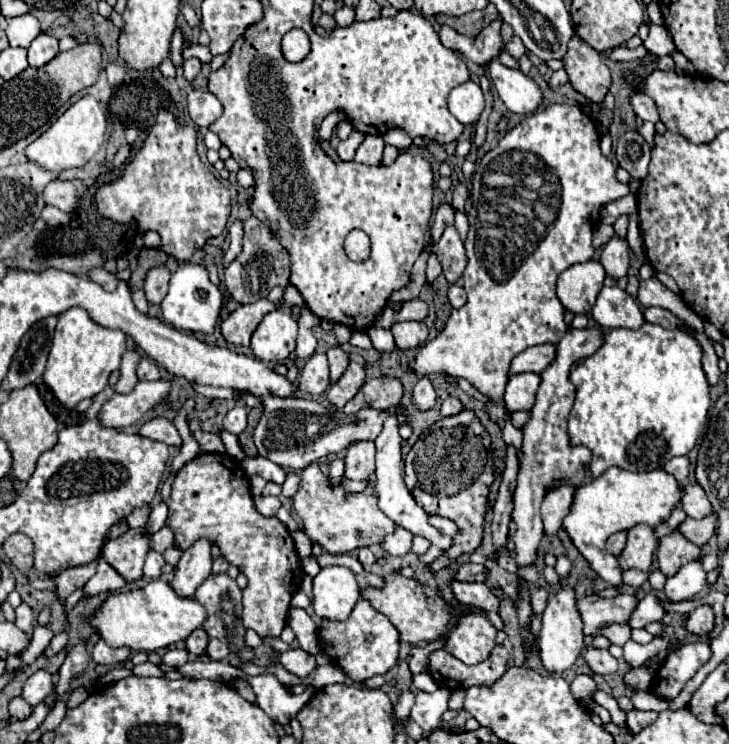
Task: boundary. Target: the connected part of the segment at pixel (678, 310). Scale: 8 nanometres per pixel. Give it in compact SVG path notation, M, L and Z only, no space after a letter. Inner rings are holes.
M649 279L649 281L641 281L639 285L639 293L637 299L641 303L641 307L663 307L673 311L675 315L679 315L681 319L685 319L691 327L695 327L697 331L703 331L703 319L699 315L695 315L685 303L683 299L669 291L659 279Z

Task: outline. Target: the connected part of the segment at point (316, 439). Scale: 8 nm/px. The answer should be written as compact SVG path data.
M259 397L263 403L263 415L259 425L253 431L253 441L261 457L277 463L283 469L301 471L313 461L319 461L327 455L337 455L357 441L375 441L383 429L387 417L395 415L399 425L409 423L409 415L403 405L389 407L385 411L367 407L357 413L345 415L341 409L327 409L309 399L295 397Z

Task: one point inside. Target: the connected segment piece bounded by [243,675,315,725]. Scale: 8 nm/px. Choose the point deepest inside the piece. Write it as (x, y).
(271, 697)

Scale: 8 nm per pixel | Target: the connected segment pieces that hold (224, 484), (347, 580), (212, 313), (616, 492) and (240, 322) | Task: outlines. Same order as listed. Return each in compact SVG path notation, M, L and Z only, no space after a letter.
M225 453L197 455L179 469L167 507L167 527L175 533L175 547L185 551L197 539L215 543L221 555L247 577L247 587L243 589L243 625L255 629L259 637L279 637L287 623L291 597L301 587L305 571L287 527L275 515L263 517L255 509L241 463Z
M323 567L313 581L313 609L319 617L343 621L359 599L355 573L347 567Z
M181 263L177 271L171 275L169 281L169 293L165 295L161 303L161 313L165 323L169 323L175 329L183 331L201 331L201 333L211 333L213 327L219 321L219 311L221 311L221 293L217 285L213 285L207 277L207 269L203 265L193 265L193 263Z
M611 467L597 479L591 479L589 483L577 487L573 509L563 519L563 527L573 539L575 547L581 551L581 555L597 571L597 575L609 585L621 589L623 579L621 579L619 563L613 555L605 551L607 537L617 531L627 531L641 523L649 527L657 527L665 523L671 511L681 503L681 497L683 497L683 489L677 483L677 479L661 469L649 473L631 473L619 467Z
M259 299L247 307L237 307L227 319L221 319L221 335L227 343L235 347L247 347L253 331L261 323L263 315L269 311L275 311L279 305Z

